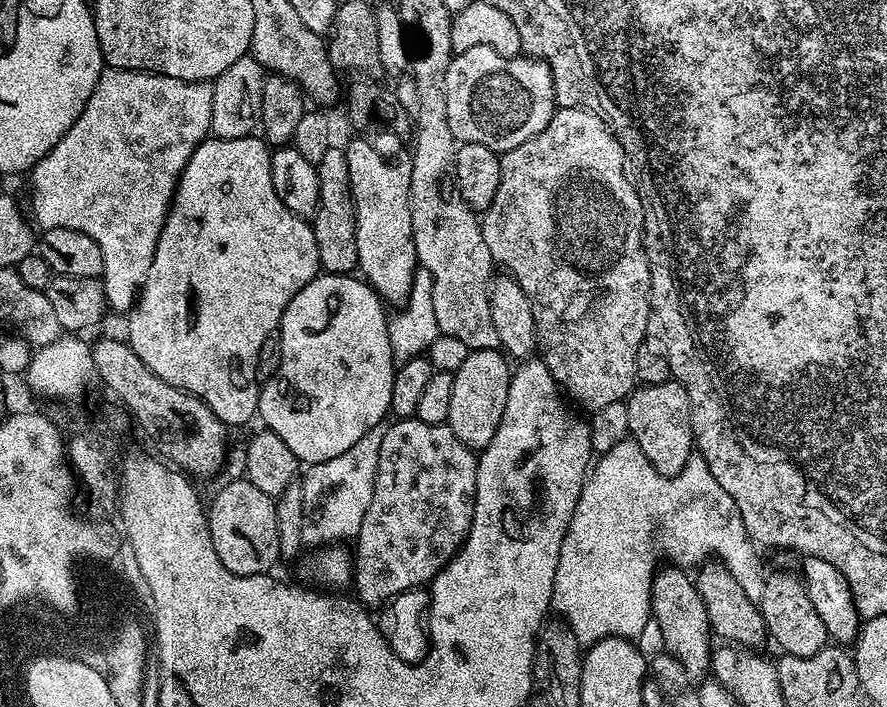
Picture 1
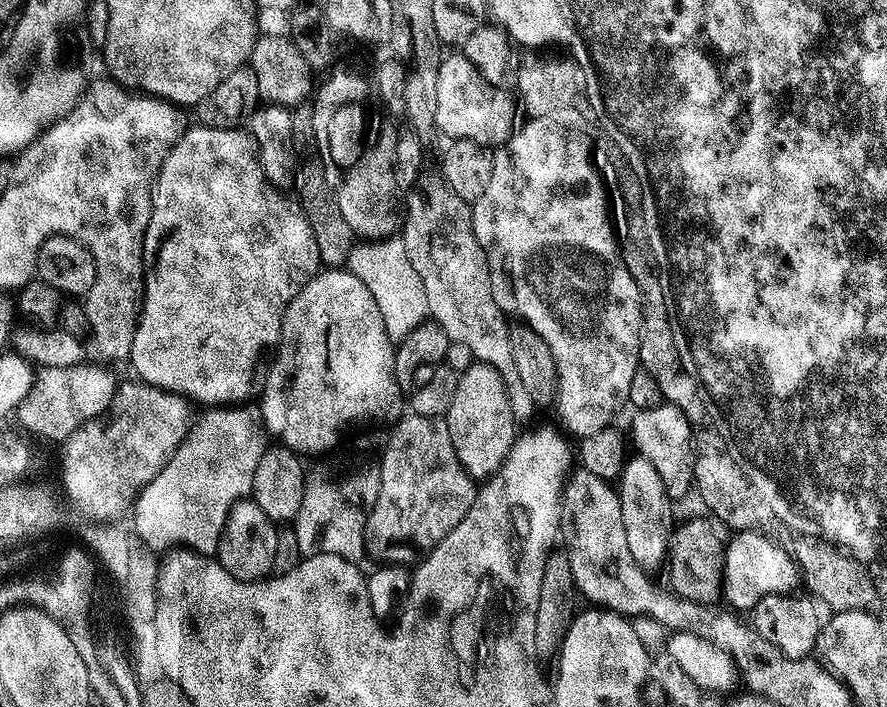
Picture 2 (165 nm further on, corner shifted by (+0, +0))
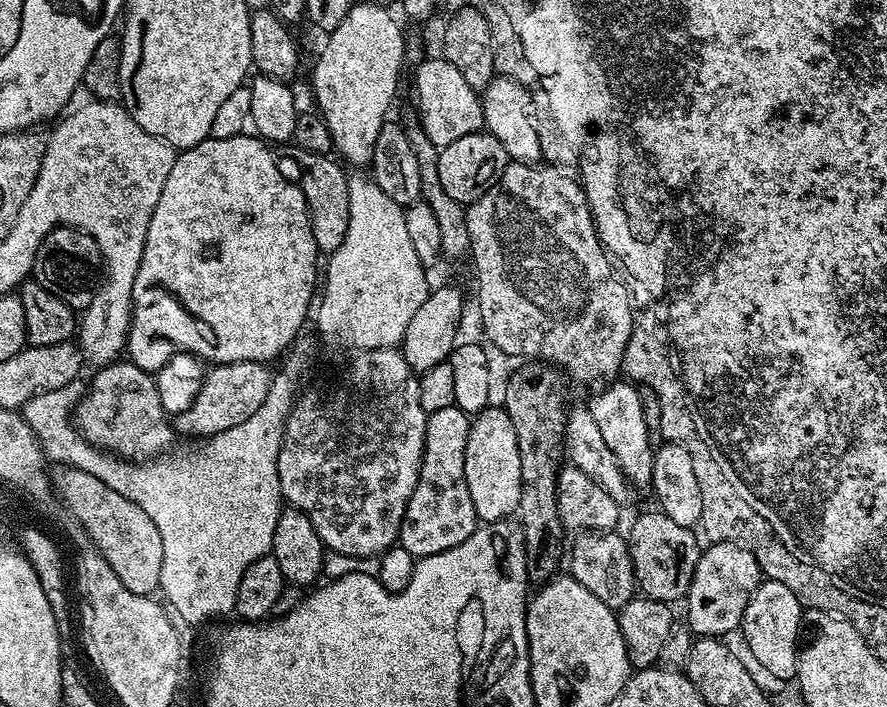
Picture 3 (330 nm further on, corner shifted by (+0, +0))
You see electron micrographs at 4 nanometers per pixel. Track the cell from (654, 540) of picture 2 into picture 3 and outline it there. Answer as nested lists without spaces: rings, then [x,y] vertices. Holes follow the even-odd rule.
[[[612,382],[601,387],[599,389],[601,392],[593,400],[590,400],[594,422],[598,422],[598,430],[602,430],[602,438],[606,442],[606,446],[610,446],[610,454],[614,454],[614,458],[620,469],[624,471],[624,477],[628,479],[629,485],[633,489],[647,489],[652,483],[654,450],[648,441],[646,418],[642,418],[640,389],[632,382],[616,383]]]

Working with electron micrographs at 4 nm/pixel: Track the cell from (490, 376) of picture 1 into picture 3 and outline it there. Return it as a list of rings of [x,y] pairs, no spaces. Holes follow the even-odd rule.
[[[489,406],[471,417],[466,438],[466,490],[470,490],[470,502],[474,502],[477,521],[492,524],[517,515],[522,490],[522,458],[518,450],[518,438],[514,434],[514,422],[500,406]]]

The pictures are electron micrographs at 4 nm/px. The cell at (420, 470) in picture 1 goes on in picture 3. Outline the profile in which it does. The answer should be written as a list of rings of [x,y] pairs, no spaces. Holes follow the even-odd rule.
[[[458,407],[427,413],[424,453],[421,456],[420,473],[417,485],[410,495],[406,514],[400,523],[399,547],[405,548],[413,558],[438,554],[466,542],[478,527],[474,502],[470,502],[470,490],[466,490],[466,438],[468,437],[469,413]]]

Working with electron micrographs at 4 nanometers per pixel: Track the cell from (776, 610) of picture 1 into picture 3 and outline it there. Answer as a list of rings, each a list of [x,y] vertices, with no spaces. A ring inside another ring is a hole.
[[[764,578],[752,591],[739,631],[744,632],[744,644],[748,652],[776,680],[796,679],[796,661],[800,640],[800,612],[802,605],[790,586],[782,586],[782,582]]]

